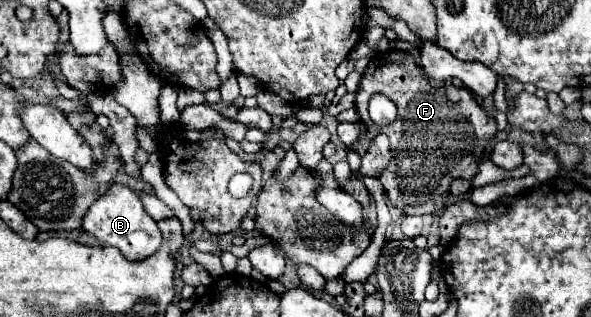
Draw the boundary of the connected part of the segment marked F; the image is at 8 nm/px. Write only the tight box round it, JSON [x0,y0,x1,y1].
[356,52,496,214]

